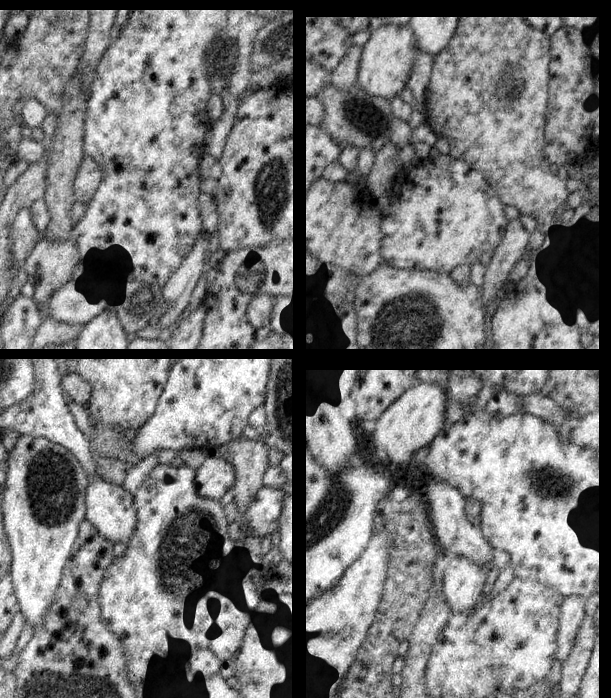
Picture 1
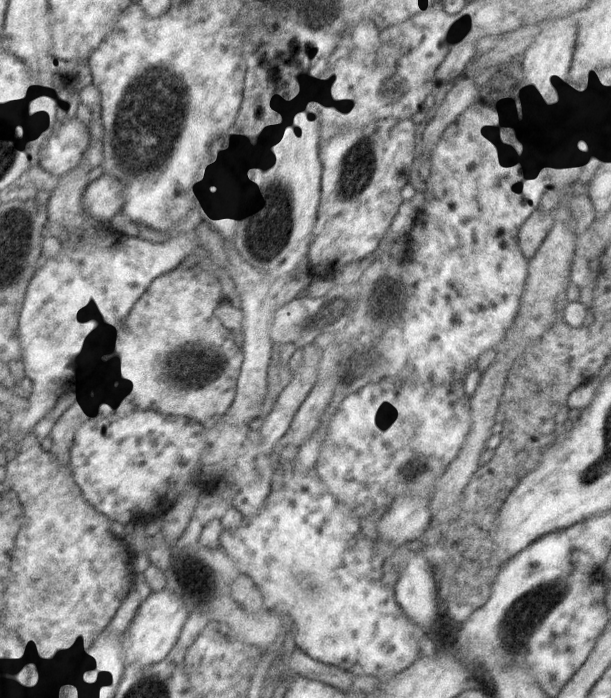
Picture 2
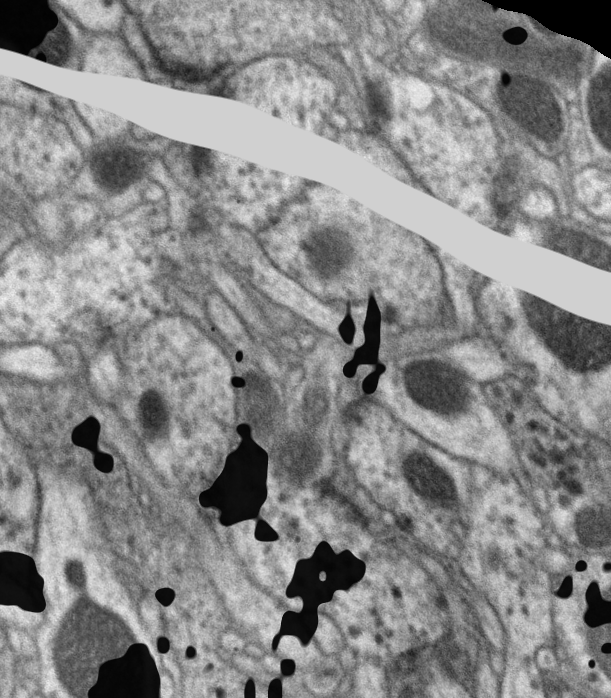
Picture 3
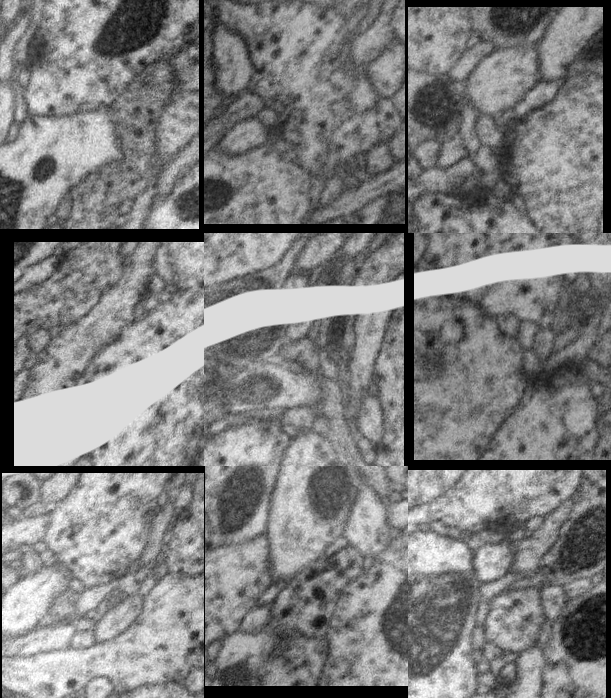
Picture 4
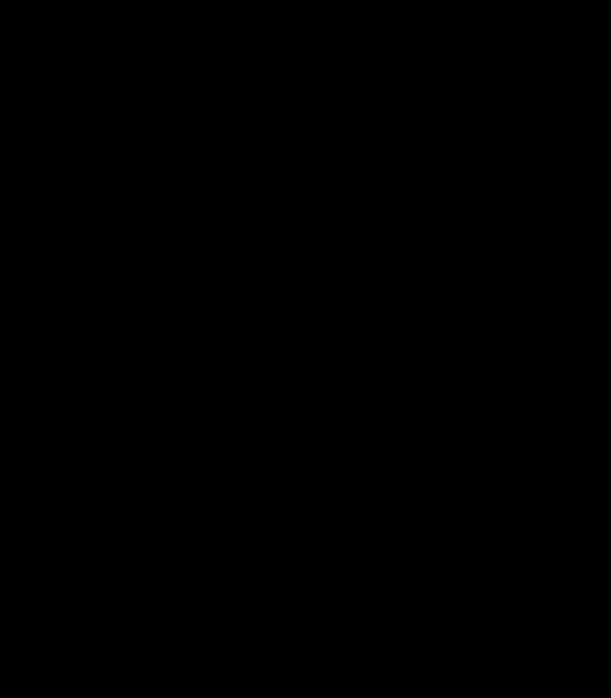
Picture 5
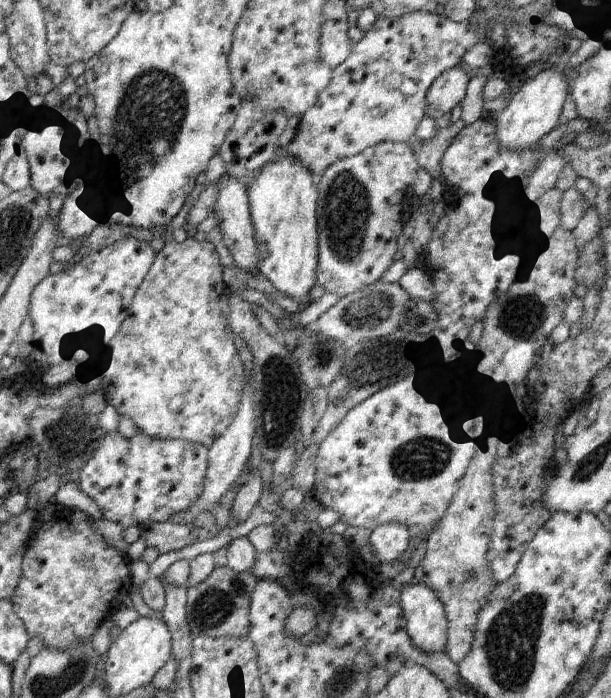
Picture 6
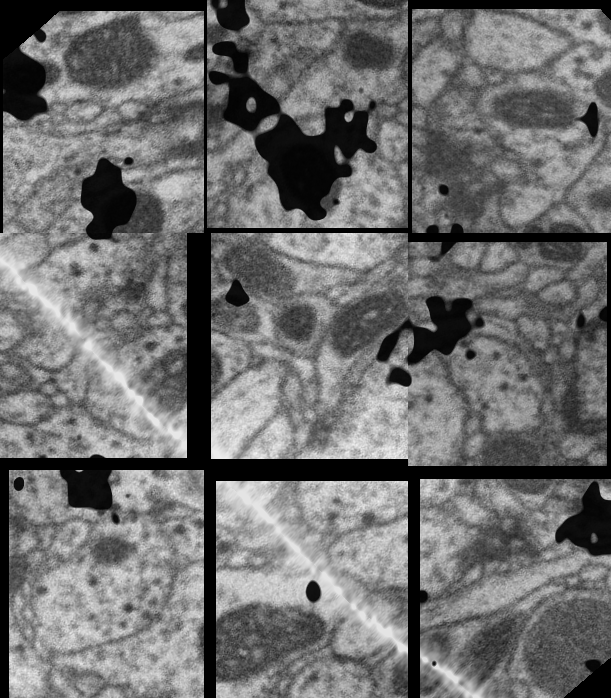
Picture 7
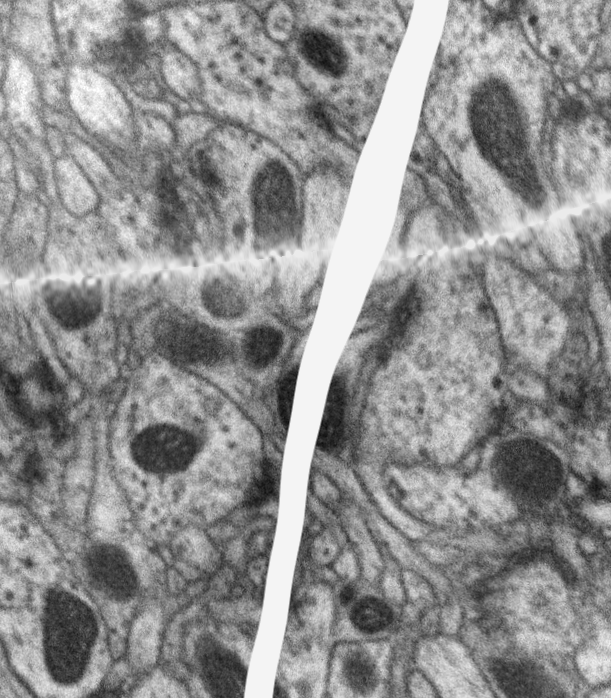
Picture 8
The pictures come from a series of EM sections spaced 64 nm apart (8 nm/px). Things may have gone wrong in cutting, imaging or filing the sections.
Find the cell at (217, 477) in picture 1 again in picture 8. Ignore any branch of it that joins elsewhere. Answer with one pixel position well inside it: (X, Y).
(557, 237)

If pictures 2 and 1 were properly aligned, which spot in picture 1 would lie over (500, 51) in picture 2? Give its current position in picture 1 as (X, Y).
(149, 340)

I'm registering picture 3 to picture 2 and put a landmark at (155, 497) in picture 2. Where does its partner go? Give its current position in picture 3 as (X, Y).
(214, 165)

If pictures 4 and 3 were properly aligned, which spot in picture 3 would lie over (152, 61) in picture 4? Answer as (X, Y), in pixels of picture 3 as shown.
(3, 430)

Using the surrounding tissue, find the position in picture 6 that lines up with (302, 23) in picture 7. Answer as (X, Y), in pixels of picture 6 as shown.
(533, 540)

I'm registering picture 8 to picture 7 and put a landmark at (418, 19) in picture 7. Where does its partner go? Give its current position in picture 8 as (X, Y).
(106, 640)

